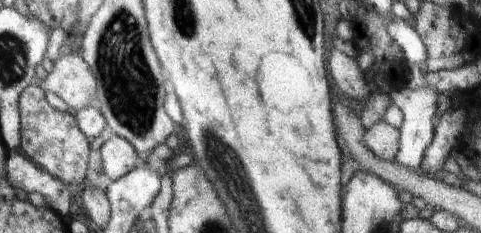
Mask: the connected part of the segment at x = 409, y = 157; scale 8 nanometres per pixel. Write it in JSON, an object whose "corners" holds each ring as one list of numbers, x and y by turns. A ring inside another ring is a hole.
{"corners":[[430,88,390,89,389,96,404,114,404,122,399,127,399,149,395,161,410,170,420,170,425,152,432,142,434,128,434,114,436,114,436,94]]}

